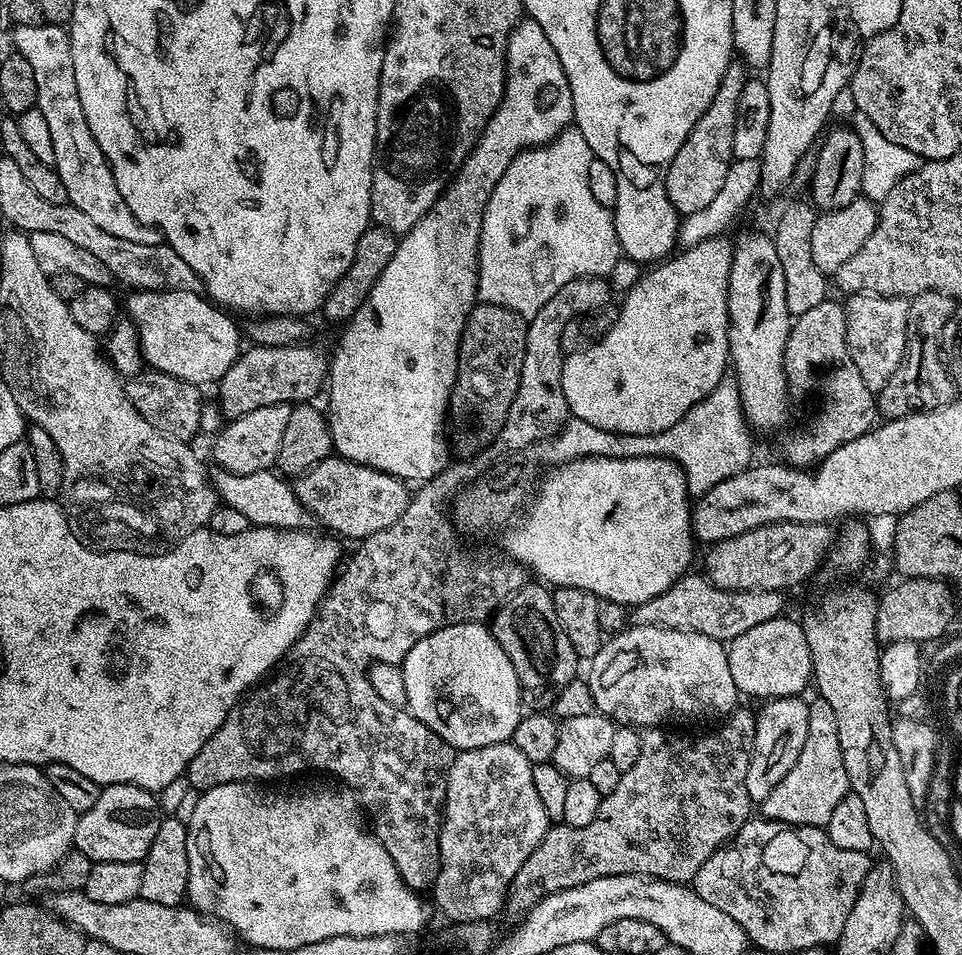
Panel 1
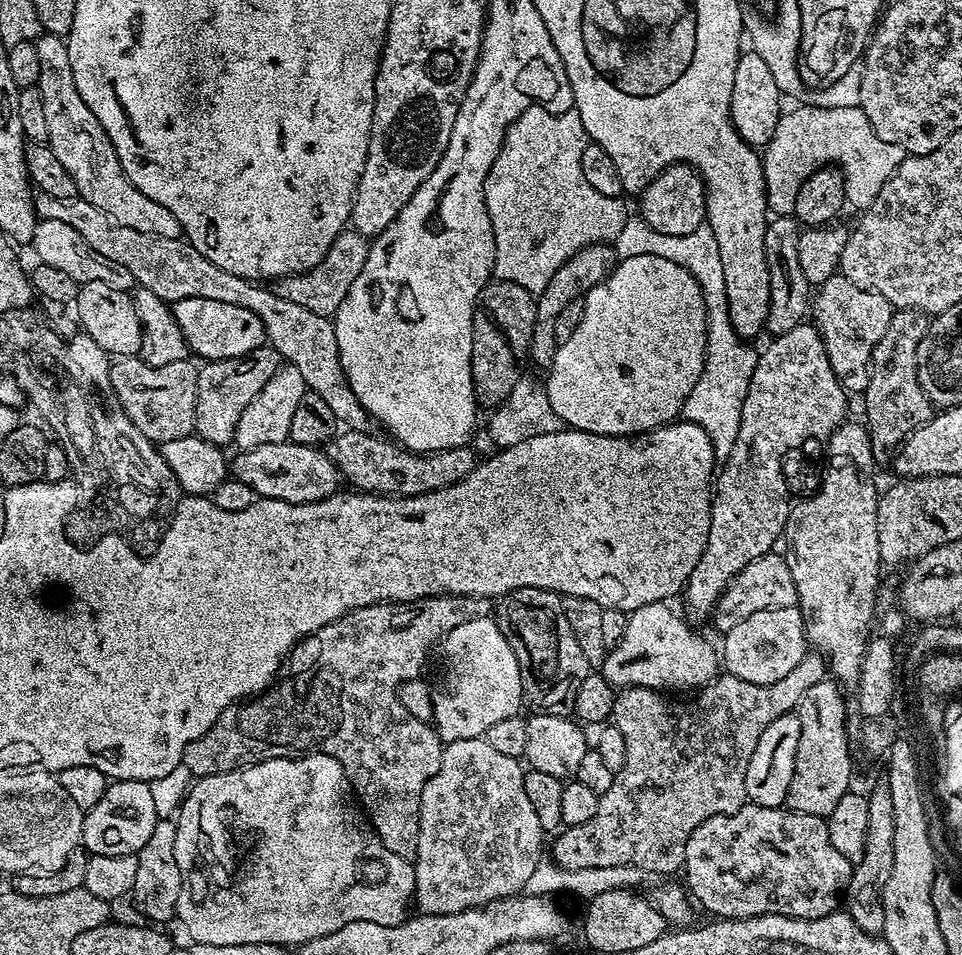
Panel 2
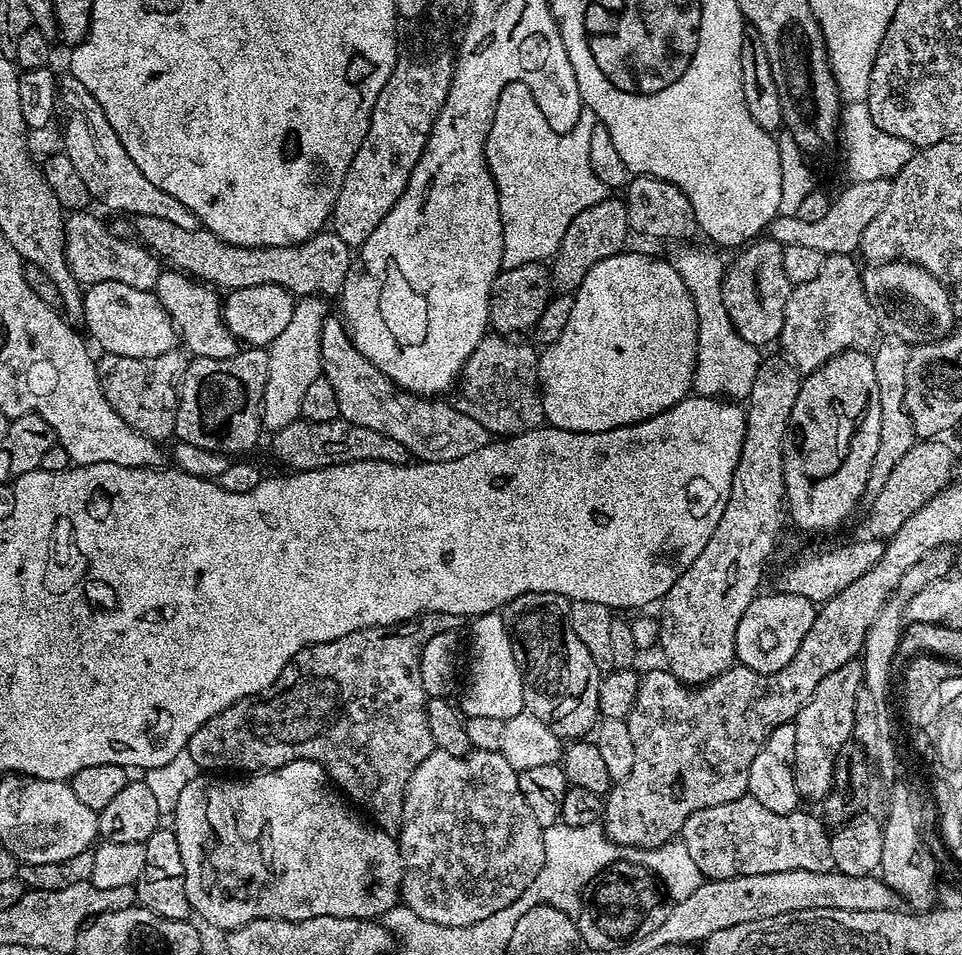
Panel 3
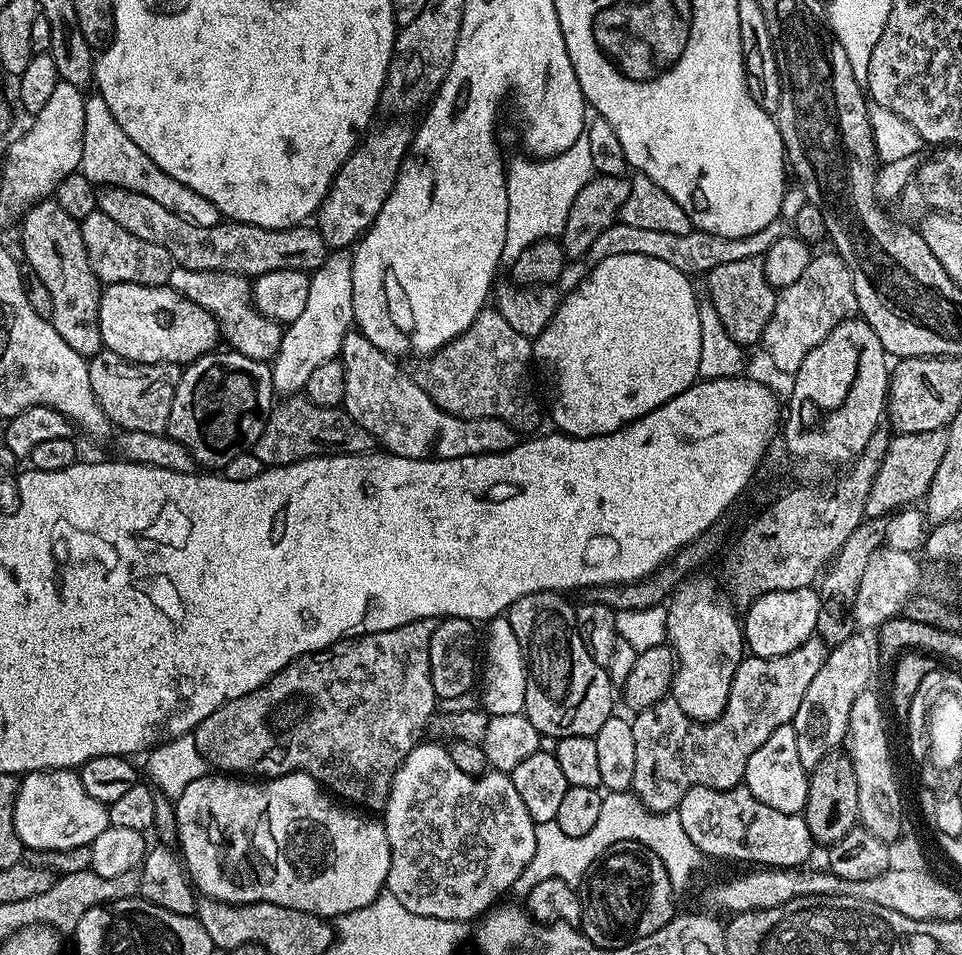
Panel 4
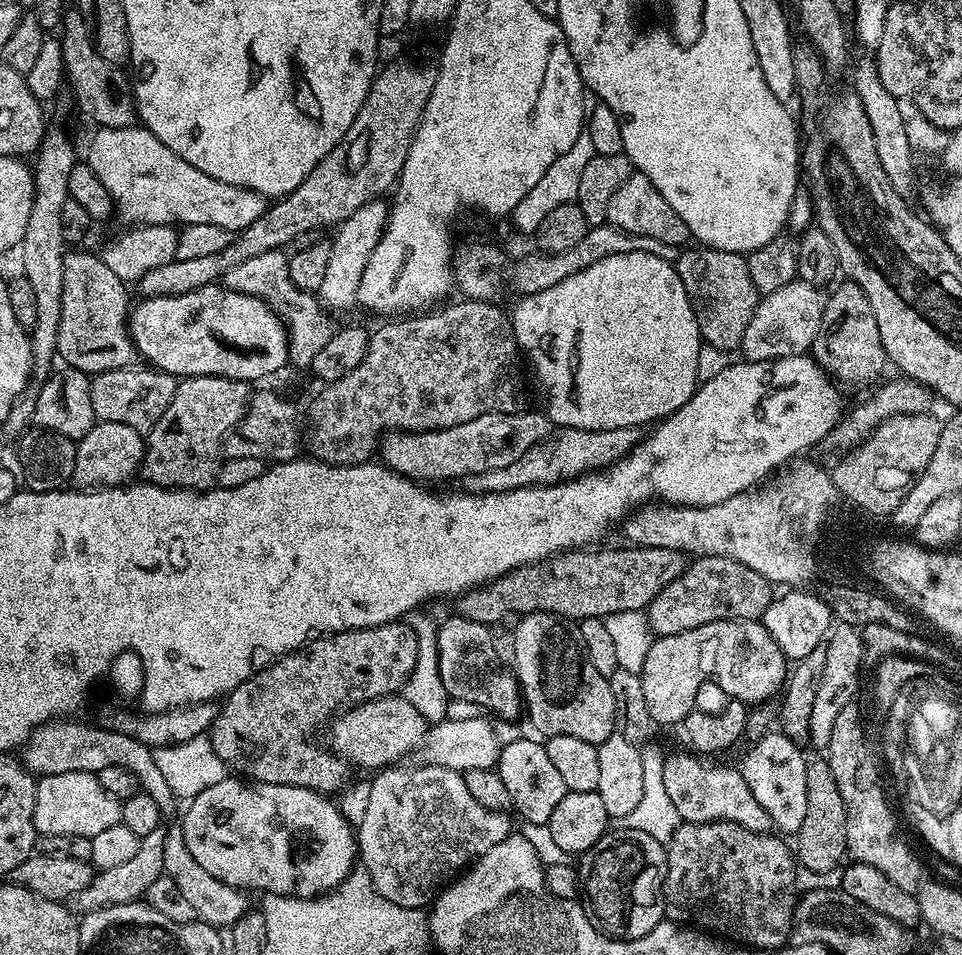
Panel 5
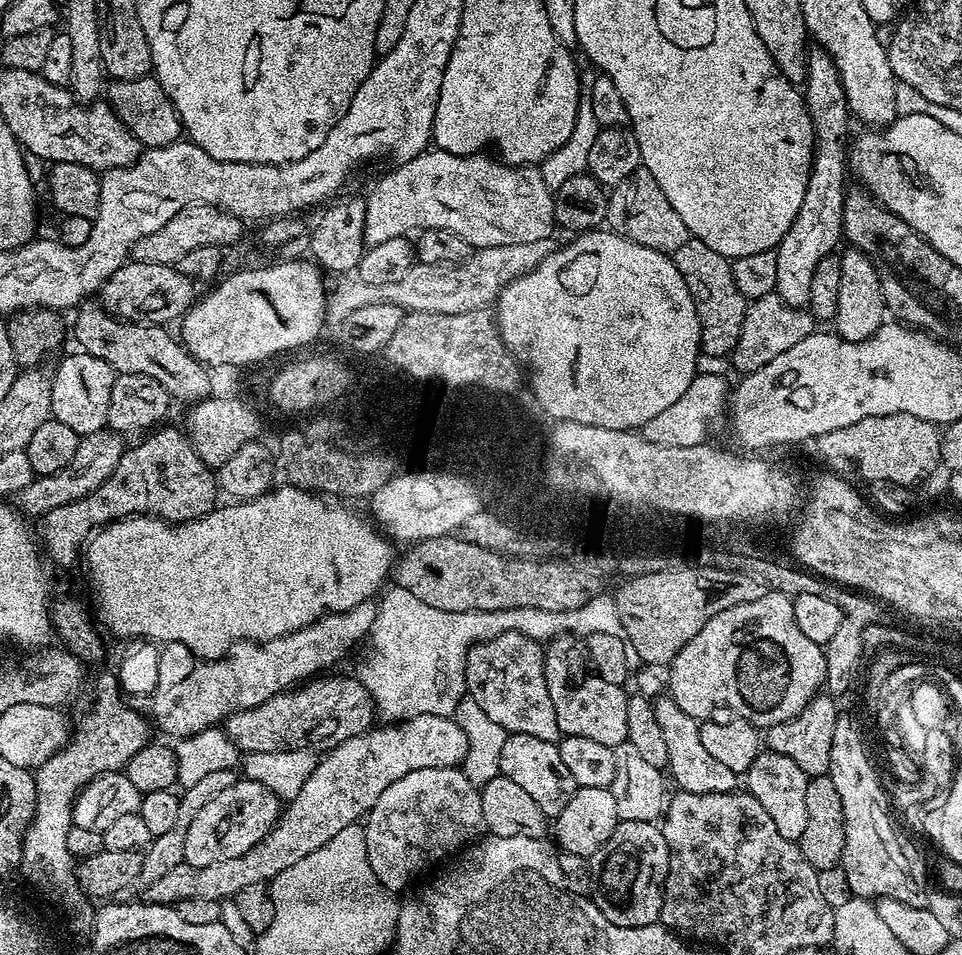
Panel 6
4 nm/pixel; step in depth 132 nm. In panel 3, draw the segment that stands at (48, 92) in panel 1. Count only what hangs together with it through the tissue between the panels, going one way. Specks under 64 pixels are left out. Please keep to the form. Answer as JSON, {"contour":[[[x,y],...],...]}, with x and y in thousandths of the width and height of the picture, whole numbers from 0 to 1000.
{"contour":[[[67,77],[60,84],[60,113],[67,117],[67,151],[65,158],[71,160],[73,170],[77,170],[81,177],[81,183],[89,190],[89,196],[94,198],[97,210],[102,215],[109,214],[116,222],[134,222],[137,228],[155,226],[156,228],[169,228],[173,232],[181,232],[181,237],[189,237],[189,241],[202,241],[206,238],[206,231],[185,207],[173,203],[173,199],[164,199],[143,174],[139,174],[135,161],[131,161],[131,153],[119,140],[119,132],[110,124],[106,111],[73,77]]]}

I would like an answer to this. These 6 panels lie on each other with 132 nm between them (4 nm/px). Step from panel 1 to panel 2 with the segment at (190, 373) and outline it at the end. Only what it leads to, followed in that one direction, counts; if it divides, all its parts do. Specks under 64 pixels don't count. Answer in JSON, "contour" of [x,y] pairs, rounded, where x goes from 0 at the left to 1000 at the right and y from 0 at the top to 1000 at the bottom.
{"contour":[[[193,312],[182,315],[178,325],[196,365],[203,372],[205,369],[209,378],[247,375],[275,363],[272,333],[264,325],[256,325],[256,320],[241,320],[239,316],[218,316],[214,312]]]}

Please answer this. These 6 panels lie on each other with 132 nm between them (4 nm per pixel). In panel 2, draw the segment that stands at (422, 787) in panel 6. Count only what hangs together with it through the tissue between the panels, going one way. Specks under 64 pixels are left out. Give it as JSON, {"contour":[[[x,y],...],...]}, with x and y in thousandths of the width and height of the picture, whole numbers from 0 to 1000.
{"contour":[[[503,773],[497,775],[467,775],[462,779],[459,798],[455,802],[455,808],[451,815],[443,819],[443,823],[437,828],[437,855],[435,857],[435,890],[430,908],[432,910],[432,936],[431,946],[437,947],[436,954],[446,959],[458,959],[459,957],[472,957],[483,955],[490,951],[502,951],[515,942],[524,942],[527,938],[535,938],[544,935],[551,917],[563,903],[561,887],[565,884],[567,864],[562,863],[559,852],[555,852],[555,844],[551,844],[551,836],[547,836],[547,823],[545,822],[546,805],[542,797],[534,793],[527,793],[521,786],[514,785],[509,777]]]}

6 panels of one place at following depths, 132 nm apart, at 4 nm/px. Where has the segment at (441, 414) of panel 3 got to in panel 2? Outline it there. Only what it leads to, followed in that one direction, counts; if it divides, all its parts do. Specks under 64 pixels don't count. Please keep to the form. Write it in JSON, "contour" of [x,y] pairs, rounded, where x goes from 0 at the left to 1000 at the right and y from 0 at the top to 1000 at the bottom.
{"contour":[[[42,203],[36,206],[36,210],[37,225],[42,230],[58,228],[60,232],[70,232],[77,237],[77,241],[85,245],[99,267],[116,276],[131,279],[138,294],[144,301],[160,304],[164,312],[176,316],[214,312],[218,316],[239,316],[241,320],[256,320],[256,325],[264,325],[274,338],[278,359],[296,378],[307,382],[314,392],[320,409],[331,413],[331,417],[337,418],[343,429],[347,429],[349,441],[368,452],[384,451],[384,434],[372,421],[368,408],[364,408],[364,400],[356,387],[351,371],[349,340],[342,332],[326,329],[326,325],[318,325],[318,320],[310,320],[310,316],[289,312],[286,304],[279,303],[278,306],[274,303],[278,301],[267,299],[261,293],[253,293],[249,289],[239,287],[231,283],[231,279],[222,279],[218,270],[206,266],[206,262],[202,262],[202,258],[190,249],[164,249],[148,245],[148,241],[135,241],[135,237],[124,235],[119,228],[114,228],[114,224],[102,220],[102,216],[82,207],[69,210]]]}

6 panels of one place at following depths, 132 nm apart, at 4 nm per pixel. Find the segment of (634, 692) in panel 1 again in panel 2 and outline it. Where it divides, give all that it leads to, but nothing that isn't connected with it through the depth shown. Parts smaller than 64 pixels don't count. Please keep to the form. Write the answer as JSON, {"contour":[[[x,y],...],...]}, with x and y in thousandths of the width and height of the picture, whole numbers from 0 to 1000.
{"contour":[[[693,631],[673,632],[659,639],[653,646],[651,664],[647,664],[647,672],[642,672],[629,686],[626,706],[637,721],[646,720],[681,720],[693,723],[699,727],[707,727],[710,720],[727,723],[733,716],[739,716],[746,707],[746,683],[739,679],[726,663],[721,662],[703,641],[694,638]]]}

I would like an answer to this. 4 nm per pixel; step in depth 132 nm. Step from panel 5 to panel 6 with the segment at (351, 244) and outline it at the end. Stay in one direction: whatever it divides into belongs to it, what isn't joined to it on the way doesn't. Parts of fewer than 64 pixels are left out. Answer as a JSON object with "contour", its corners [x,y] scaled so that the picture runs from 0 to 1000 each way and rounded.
{"contour":[[[442,157],[438,163],[431,163],[422,169],[421,172],[412,172],[409,180],[403,180],[387,197],[387,202],[380,205],[380,237],[378,238],[378,254],[386,258],[393,253],[405,253],[415,247],[423,248],[424,243],[436,244],[438,241],[450,239],[451,241],[466,241],[471,245],[476,245],[492,261],[508,260],[519,255],[542,255],[543,253],[559,253],[559,249],[574,247],[579,238],[578,232],[578,206],[575,198],[570,196],[569,191],[563,186],[562,177],[557,174],[533,174],[524,171],[519,165],[510,168],[507,161],[496,161],[494,163],[477,163],[467,159],[456,157]]]}

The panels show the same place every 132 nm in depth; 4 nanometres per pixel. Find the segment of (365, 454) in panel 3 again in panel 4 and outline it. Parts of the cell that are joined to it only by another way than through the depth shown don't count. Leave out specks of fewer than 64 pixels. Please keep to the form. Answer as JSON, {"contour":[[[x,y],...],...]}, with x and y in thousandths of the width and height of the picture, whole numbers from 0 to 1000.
{"contour":[[[304,413],[292,419],[295,419],[292,423],[284,422],[272,459],[260,470],[277,488],[293,490],[327,477],[368,477],[388,468],[387,457],[369,444],[357,426],[333,427],[315,413]]]}

